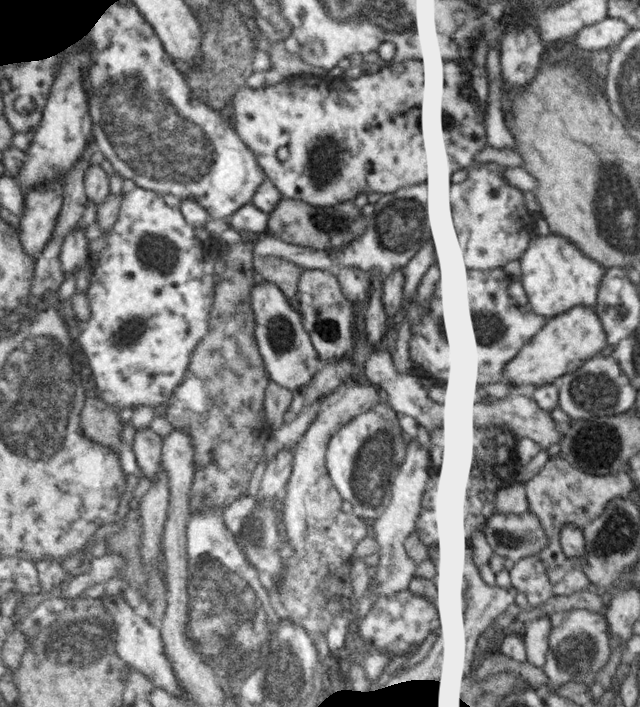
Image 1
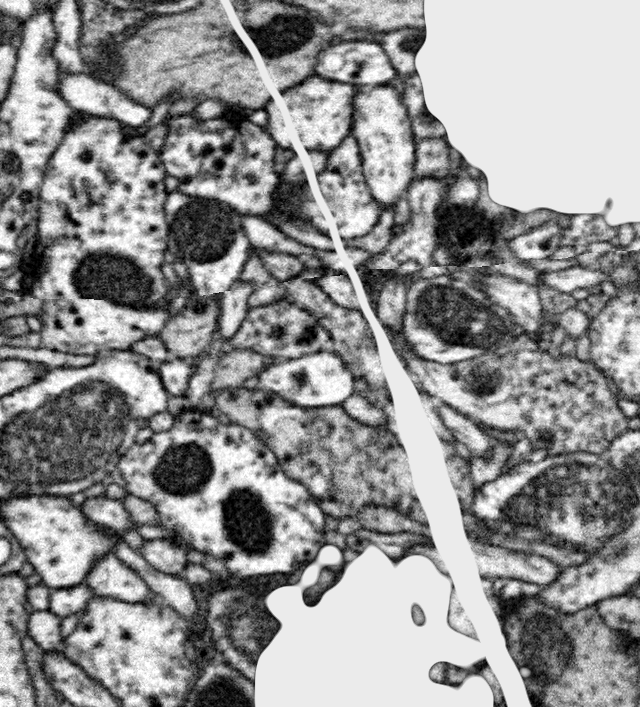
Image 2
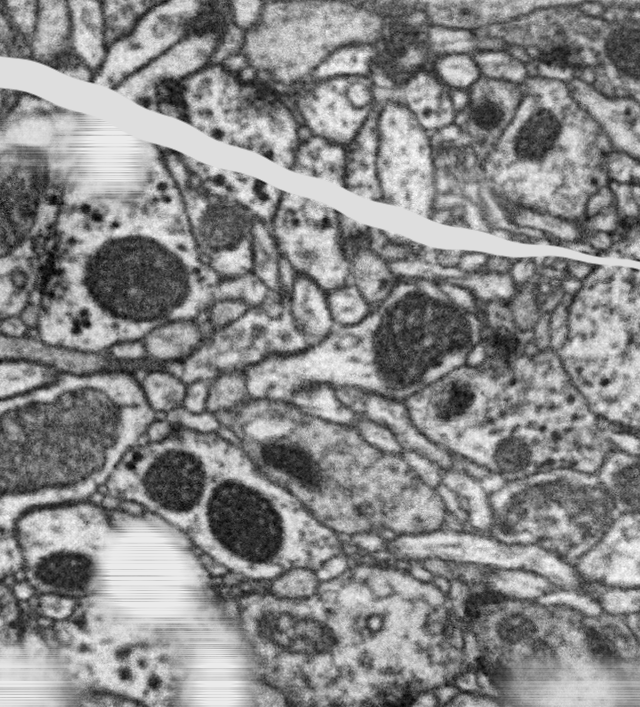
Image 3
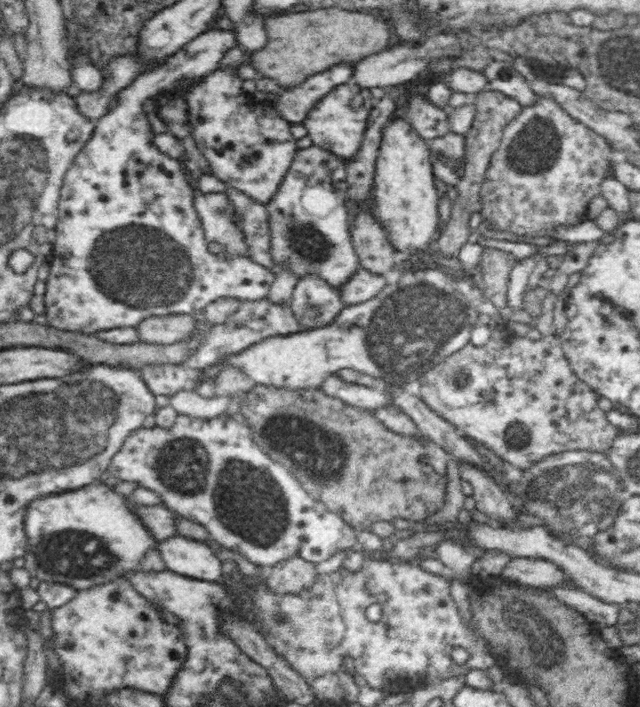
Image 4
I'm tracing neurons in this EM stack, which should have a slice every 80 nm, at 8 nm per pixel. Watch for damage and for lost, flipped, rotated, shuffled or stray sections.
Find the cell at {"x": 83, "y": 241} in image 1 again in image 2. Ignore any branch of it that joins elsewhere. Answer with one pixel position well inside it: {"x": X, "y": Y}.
{"x": 163, "y": 555}

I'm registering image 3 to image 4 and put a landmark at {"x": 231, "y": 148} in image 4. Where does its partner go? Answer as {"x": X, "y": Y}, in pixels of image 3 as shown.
{"x": 235, "y": 135}

